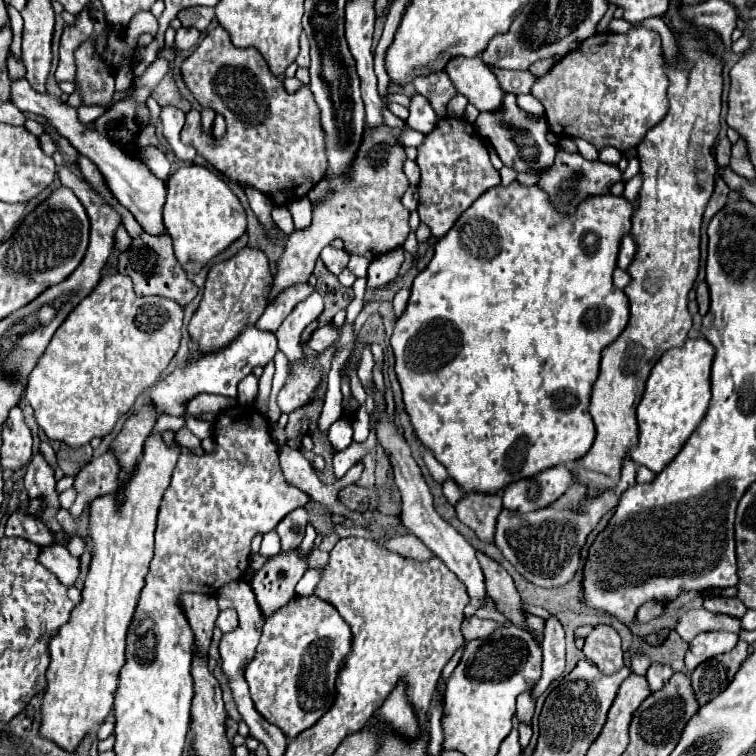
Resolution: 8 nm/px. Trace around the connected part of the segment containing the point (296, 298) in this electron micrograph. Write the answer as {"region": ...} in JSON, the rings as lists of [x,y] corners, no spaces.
{"region":[[[307,282],[307,284],[295,284],[287,290],[283,290],[277,298],[273,298],[273,302],[269,302],[267,310],[263,312],[263,316],[259,318],[259,322],[255,324],[257,328],[263,330],[277,330],[281,326],[281,322],[287,318],[287,314],[301,302],[305,300],[315,288]]]}

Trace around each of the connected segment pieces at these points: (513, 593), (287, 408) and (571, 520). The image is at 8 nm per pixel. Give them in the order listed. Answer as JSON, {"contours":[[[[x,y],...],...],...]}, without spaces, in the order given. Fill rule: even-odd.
{"contours":[[[[477,550],[477,560],[481,564],[481,570],[485,574],[485,584],[487,584],[487,594],[495,600],[497,608],[509,618],[515,626],[525,626],[523,614],[521,614],[521,598],[515,588],[515,582],[511,574],[493,558]]],[[[307,358],[305,364],[301,364],[301,366],[291,364],[291,370],[293,370],[291,378],[287,380],[287,384],[281,388],[281,392],[277,396],[277,404],[279,404],[281,412],[285,412],[285,414],[291,414],[293,410],[297,410],[303,404],[307,404],[309,400],[313,400],[315,388],[321,382],[321,368],[311,358]]],[[[627,456],[623,462],[623,468],[621,468],[619,484],[613,486],[611,490],[603,492],[601,496],[597,496],[593,502],[589,502],[585,498],[585,488],[581,484],[573,482],[559,500],[555,500],[549,506],[539,508],[535,512],[519,514],[519,512],[511,512],[511,510],[503,508],[503,512],[499,514],[499,520],[497,520],[493,542],[503,552],[503,556],[535,586],[541,586],[541,588],[563,586],[579,570],[579,552],[585,544],[587,534],[597,526],[597,522],[601,520],[601,516],[605,512],[611,512],[617,506],[619,496],[629,486],[635,484],[635,474],[637,474],[637,466]]]]}

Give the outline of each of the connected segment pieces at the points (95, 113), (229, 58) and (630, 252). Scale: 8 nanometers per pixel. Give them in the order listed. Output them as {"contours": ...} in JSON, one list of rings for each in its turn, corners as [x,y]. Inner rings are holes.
{"contours":[[[[79,106],[79,108],[77,108],[79,122],[91,124],[91,122],[93,122],[95,118],[99,118],[105,110],[107,110],[107,106]]],[[[223,28],[211,30],[197,50],[181,64],[183,78],[197,98],[197,102],[203,108],[211,108],[213,112],[225,116],[227,120],[227,134],[223,136],[223,156],[205,156],[207,162],[211,162],[217,170],[221,170],[225,176],[233,178],[239,184],[251,184],[257,190],[265,192],[275,200],[275,204],[289,204],[291,200],[297,200],[299,196],[307,196],[307,192],[325,176],[327,170],[327,144],[325,144],[325,132],[321,126],[319,106],[315,104],[315,98],[311,96],[308,85],[294,93],[289,94],[283,88],[283,82],[277,76],[271,76],[267,72],[267,62],[255,48],[235,48],[231,44],[231,38]],[[229,140],[235,140],[239,144],[239,150],[229,148]]],[[[625,236],[623,242],[621,242],[621,250],[619,250],[617,266],[621,266],[623,270],[627,270],[633,258],[635,258],[635,240],[633,240],[631,236]]]]}

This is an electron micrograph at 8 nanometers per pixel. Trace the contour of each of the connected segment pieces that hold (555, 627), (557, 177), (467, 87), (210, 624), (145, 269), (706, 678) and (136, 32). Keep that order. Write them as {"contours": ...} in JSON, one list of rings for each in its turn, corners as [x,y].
{"contours":[[[[555,616],[545,620],[545,638],[541,644],[543,644],[543,678],[537,682],[535,688],[541,688],[543,694],[547,686],[565,670],[565,630]]],[[[557,146],[557,156],[553,166],[545,172],[545,176],[537,184],[545,192],[549,192],[559,212],[573,212],[587,194],[605,194],[609,192],[611,184],[619,180],[623,180],[623,172],[619,170],[617,164],[607,164],[603,160],[585,160],[579,152],[567,152]]],[[[455,56],[445,72],[449,74],[451,82],[455,84],[457,92],[467,96],[467,100],[477,106],[477,110],[497,110],[503,100],[503,90],[497,82],[497,76],[489,70],[483,60],[477,58],[461,58]]],[[[184,593],[181,595],[181,608],[187,614],[187,620],[195,632],[195,646],[201,652],[201,656],[207,660],[215,620],[219,614],[217,599],[207,594]]],[[[143,230],[139,238],[133,238],[129,250],[119,252],[119,256],[117,256],[117,268],[119,268],[121,274],[127,274],[133,280],[135,292],[139,296],[159,294],[163,298],[175,300],[179,306],[187,306],[197,296],[197,286],[181,270],[175,254],[173,254],[171,236],[167,232],[153,236],[153,234],[147,234]]],[[[739,640],[731,652],[701,662],[691,674],[691,684],[697,702],[703,706],[711,702],[715,696],[719,696],[727,688],[727,684],[731,684],[735,672],[741,668],[747,656],[749,656],[749,644]]],[[[139,12],[139,14],[135,14],[133,20],[131,20],[131,24],[129,24],[129,46],[135,48],[137,46],[137,38],[143,32],[153,32],[153,35],[156,35],[158,30],[159,22],[157,22],[157,18],[151,12]]]]}

